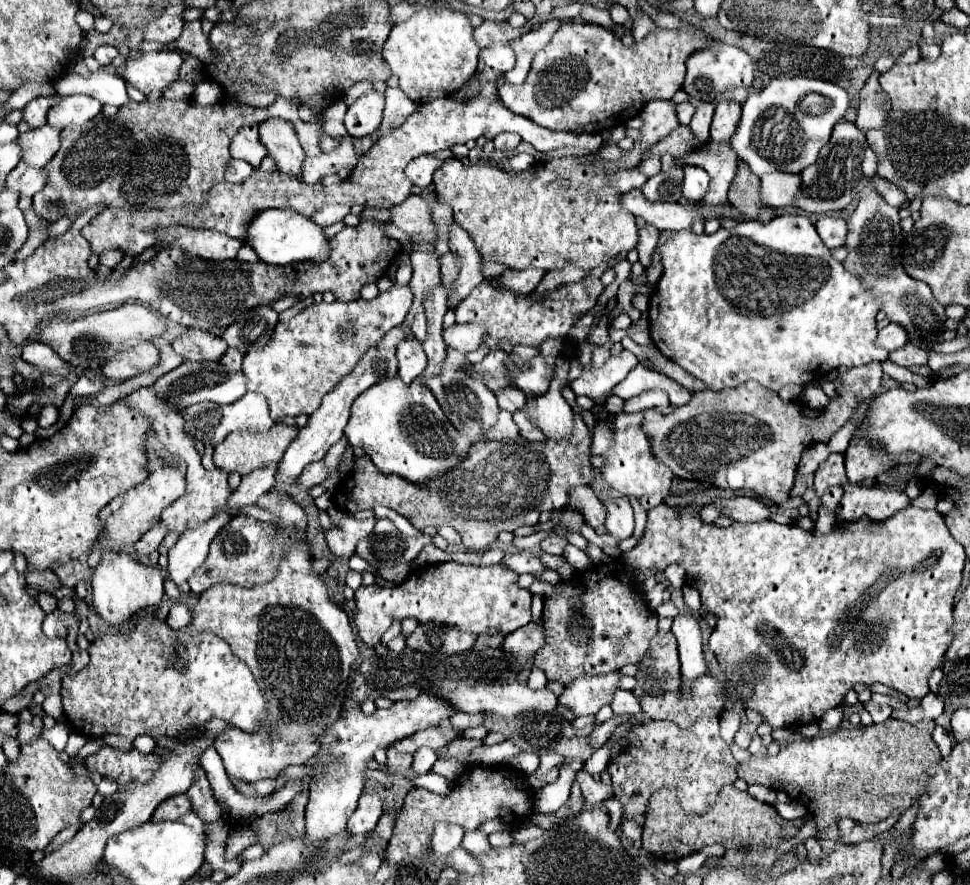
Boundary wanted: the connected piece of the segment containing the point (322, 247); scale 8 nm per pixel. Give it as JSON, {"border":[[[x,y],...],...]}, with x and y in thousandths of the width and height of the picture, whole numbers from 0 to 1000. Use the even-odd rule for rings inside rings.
{"border":[[[272,236],[254,259],[254,277],[264,284],[268,295],[278,299],[295,299],[303,295],[334,295],[338,290],[338,268],[322,247],[297,236]]]}

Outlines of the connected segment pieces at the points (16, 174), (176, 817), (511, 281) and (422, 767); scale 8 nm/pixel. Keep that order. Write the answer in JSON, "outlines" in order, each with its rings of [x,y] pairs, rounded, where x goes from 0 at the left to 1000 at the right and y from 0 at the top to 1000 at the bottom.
{"outlines":[[[[19,184],[16,191],[12,191],[6,200],[4,211],[14,214],[21,220],[35,220],[47,209],[47,195],[43,191],[35,193],[33,189],[25,189],[25,184]]],[[[188,896],[188,898],[179,898],[175,903],[171,903],[169,907],[163,910],[163,914],[159,916],[157,928],[165,930],[165,928],[186,928],[194,916],[196,916],[196,903]]],[[[551,302],[538,304],[538,306],[530,306],[530,304],[528,304],[528,306],[518,308],[518,311],[513,313],[513,320],[515,320],[520,327],[528,329],[530,333],[546,333],[546,331],[553,327],[553,322],[557,320],[557,315],[561,313],[561,308],[563,308],[563,306],[551,304]]],[[[431,846],[431,849],[427,851],[425,871],[427,871],[427,873],[431,873],[431,876],[441,873],[441,871],[445,869],[445,864],[449,862],[449,858],[452,858],[449,849],[445,849],[445,846]]]]}

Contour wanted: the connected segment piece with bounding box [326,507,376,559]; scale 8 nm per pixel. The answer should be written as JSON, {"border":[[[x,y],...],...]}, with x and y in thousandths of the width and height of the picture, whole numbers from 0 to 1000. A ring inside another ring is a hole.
{"border":[[[344,573],[338,575],[338,582],[342,586],[342,598],[336,600],[336,611],[340,623],[351,632],[361,632],[367,623],[367,616],[371,609],[379,607],[386,598],[386,586],[369,589]]]}

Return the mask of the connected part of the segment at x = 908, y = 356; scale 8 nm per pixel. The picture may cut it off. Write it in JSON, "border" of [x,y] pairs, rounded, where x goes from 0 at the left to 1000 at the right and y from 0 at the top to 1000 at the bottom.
{"border":[[[932,390],[930,394],[924,394],[924,397],[920,397],[915,406],[918,406],[918,408],[922,408],[924,412],[930,412],[930,415],[955,412],[955,408],[957,408],[957,397],[953,397],[953,394],[946,394],[946,392]]]}

